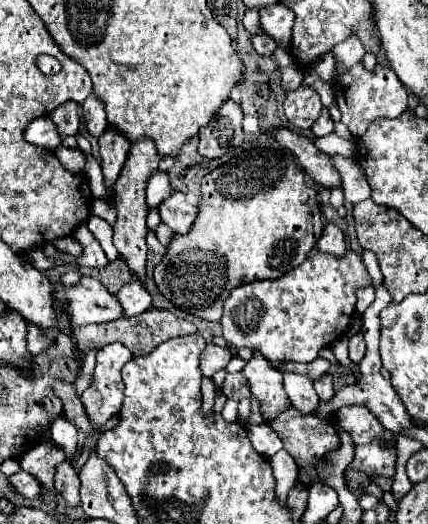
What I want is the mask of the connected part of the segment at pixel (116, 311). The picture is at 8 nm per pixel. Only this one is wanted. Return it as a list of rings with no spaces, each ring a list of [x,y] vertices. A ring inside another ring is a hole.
[[[83,275],[81,283],[73,289],[65,289],[61,283],[53,285],[55,297],[59,297],[59,305],[63,305],[63,309],[69,309],[67,313],[71,313],[71,321],[75,321],[75,327],[125,317],[117,297],[111,295],[101,285],[101,281],[89,275]]]

